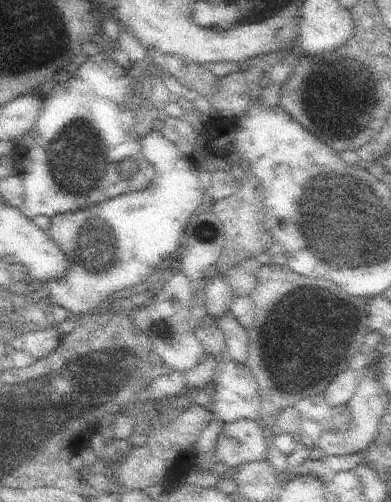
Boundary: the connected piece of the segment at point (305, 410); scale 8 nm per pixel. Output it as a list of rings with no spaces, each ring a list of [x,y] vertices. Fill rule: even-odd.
[[[312,395],[306,399],[300,399],[294,407],[300,415],[300,433],[298,433],[298,441],[308,449],[316,449],[318,447],[318,437],[322,433],[342,433],[348,429],[350,425],[350,413],[348,413],[348,405],[346,407],[330,407],[324,401],[324,395]]]

